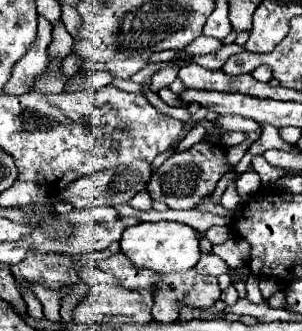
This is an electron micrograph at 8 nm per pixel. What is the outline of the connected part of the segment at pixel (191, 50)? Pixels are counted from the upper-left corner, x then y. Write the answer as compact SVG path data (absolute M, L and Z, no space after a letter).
M200 36L200 38L196 38L194 42L190 42L190 44L184 48L184 52L186 52L188 56L198 56L198 54L216 52L216 50L220 50L220 48L222 48L222 44L220 44L216 38Z

